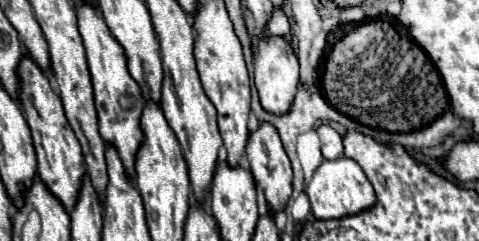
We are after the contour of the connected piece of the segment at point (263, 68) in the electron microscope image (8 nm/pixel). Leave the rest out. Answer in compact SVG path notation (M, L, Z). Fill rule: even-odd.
M284 36L258 38L258 44L254 48L254 84L260 94L260 102L266 110L274 114L288 112L298 88L298 70L298 58L292 46L284 40Z

